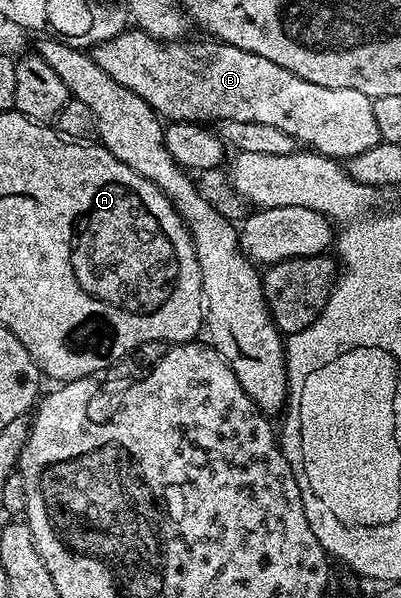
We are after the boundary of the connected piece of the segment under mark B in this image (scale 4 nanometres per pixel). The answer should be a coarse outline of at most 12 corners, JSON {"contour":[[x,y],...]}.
{"contour":[[129,28],[91,47],[164,120],[246,120],[330,160],[382,141],[372,99],[254,52]]}

